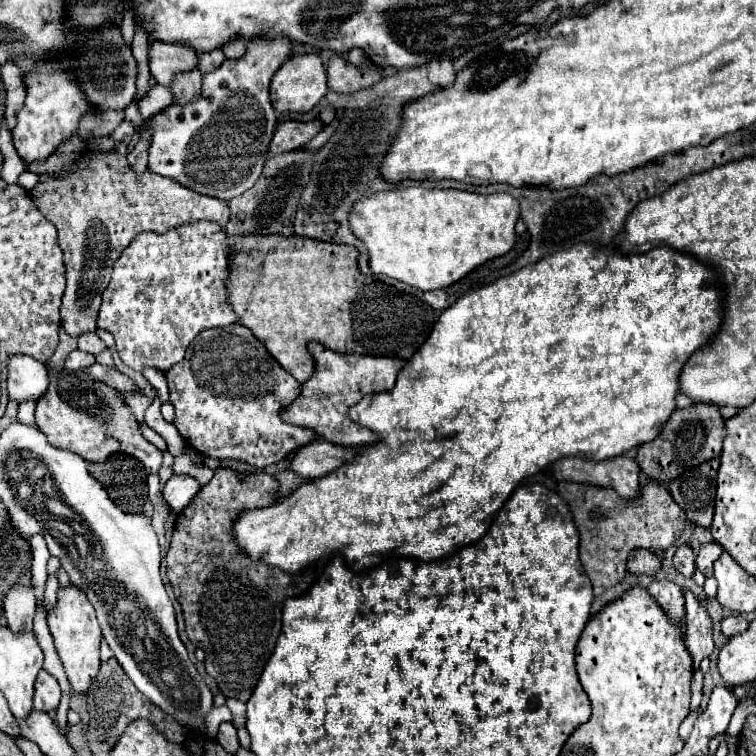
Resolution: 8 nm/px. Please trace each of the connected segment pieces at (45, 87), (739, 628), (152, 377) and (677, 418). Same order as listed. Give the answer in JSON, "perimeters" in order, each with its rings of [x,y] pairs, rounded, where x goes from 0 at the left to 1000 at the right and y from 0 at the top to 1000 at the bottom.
{"perimeters":[[[[52,98],[33,101],[36,130],[33,130],[33,140],[22,151],[22,167],[17,172],[17,193],[22,196],[30,212],[60,212],[65,204],[73,201],[81,185],[102,175],[104,156],[120,140],[110,130],[104,114],[97,108],[99,108],[97,103],[94,106],[67,103],[67,101],[52,101]]],[[[964,815],[954,823],[954,833],[962,844],[972,841],[972,839],[983,839],[988,833],[988,828],[991,828],[991,820],[983,815]]],[[[189,487],[189,497],[192,497],[192,500],[194,500],[194,505],[197,505],[197,508],[202,508],[202,513],[210,519],[213,532],[224,529],[224,526],[221,526],[221,524],[224,524],[224,519],[221,519],[218,495],[216,495],[213,489],[208,489],[208,487]]],[[[917,534],[903,542],[893,542],[885,553],[885,558],[877,563],[874,574],[864,585],[853,585],[848,593],[843,593],[840,611],[848,622],[848,627],[856,635],[864,635],[869,640],[885,640],[890,632],[901,630],[909,619],[925,616],[930,611],[938,611],[943,606],[951,606],[954,587],[959,579],[959,556],[951,548],[948,537],[938,534]]]]}

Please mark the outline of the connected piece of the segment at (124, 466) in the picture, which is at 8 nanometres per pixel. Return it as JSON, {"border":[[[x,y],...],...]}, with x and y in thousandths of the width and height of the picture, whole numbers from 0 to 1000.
{"border":[[[149,601],[142,606],[142,611],[120,611],[118,624],[139,643],[147,661],[163,677],[187,677],[189,664],[194,659],[194,624],[181,606],[168,603],[168,601]]]}

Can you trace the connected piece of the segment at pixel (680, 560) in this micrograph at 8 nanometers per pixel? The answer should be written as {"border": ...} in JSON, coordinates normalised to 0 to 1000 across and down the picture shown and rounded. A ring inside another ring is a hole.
{"border":[[[909,720],[896,722],[896,730],[890,733],[890,749],[896,757],[901,757],[903,762],[917,762],[919,757],[919,743],[917,743],[917,728]]]}

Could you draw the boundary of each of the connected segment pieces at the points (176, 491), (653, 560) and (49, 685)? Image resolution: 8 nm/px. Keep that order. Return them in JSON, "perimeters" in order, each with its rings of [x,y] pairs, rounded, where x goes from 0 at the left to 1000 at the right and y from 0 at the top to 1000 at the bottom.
{"perimeters":[[[[226,630],[218,643],[216,643],[216,659],[218,664],[226,669],[229,677],[239,677],[253,661],[255,656],[263,651],[263,638],[255,630]]],[[[853,725],[835,728],[835,733],[829,738],[829,754],[835,759],[861,759],[864,762],[872,751],[874,751],[872,735],[864,733],[861,728],[853,728]]],[[[54,886],[49,892],[46,902],[46,918],[44,918],[44,937],[52,942],[70,942],[78,934],[81,926],[81,907],[78,902],[62,889]]]]}

